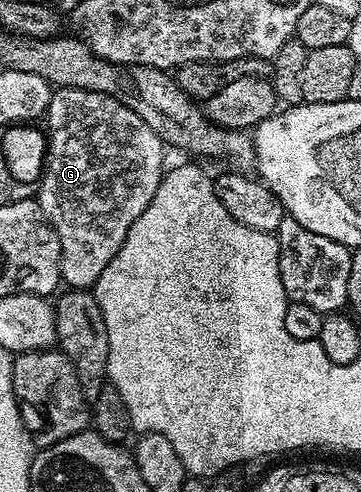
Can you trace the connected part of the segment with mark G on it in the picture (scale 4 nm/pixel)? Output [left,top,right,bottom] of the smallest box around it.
[36,88,164,290]

